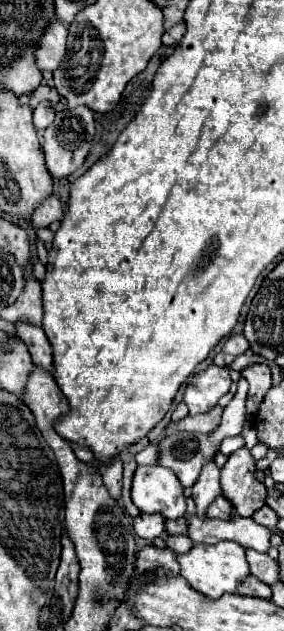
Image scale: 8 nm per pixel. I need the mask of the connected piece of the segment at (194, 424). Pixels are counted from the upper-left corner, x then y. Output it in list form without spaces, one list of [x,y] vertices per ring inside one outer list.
[[[215,405],[209,413],[201,413],[195,417],[187,415],[185,419],[181,419],[177,423],[169,423],[165,427],[165,435],[177,433],[177,431],[191,431],[191,433],[207,433],[209,429],[213,431],[215,425],[219,425],[219,421],[221,421],[221,413],[223,413],[223,407]]]

